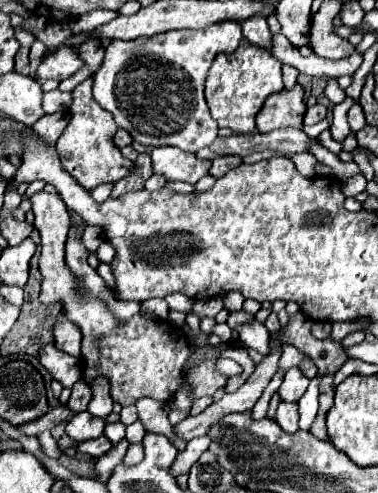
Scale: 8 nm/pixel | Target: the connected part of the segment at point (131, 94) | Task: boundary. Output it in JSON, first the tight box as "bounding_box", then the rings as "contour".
{"bounding_box":[93,22,241,152],"contour":[[[219,22],[203,30],[169,30],[151,38],[137,40],[113,40],[107,50],[103,64],[93,76],[93,98],[95,102],[113,114],[119,128],[125,128],[133,140],[145,146],[177,146],[185,152],[197,152],[209,146],[217,138],[217,122],[211,118],[209,106],[203,98],[205,78],[209,66],[219,52],[233,52],[241,42],[241,24]]]}

